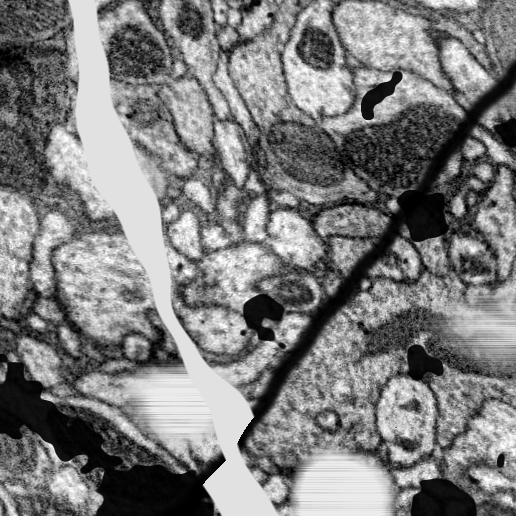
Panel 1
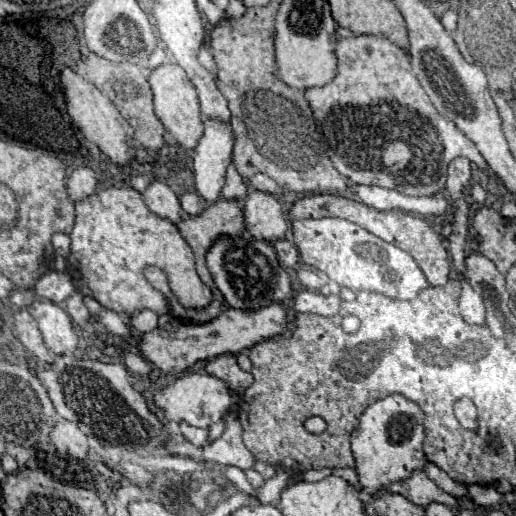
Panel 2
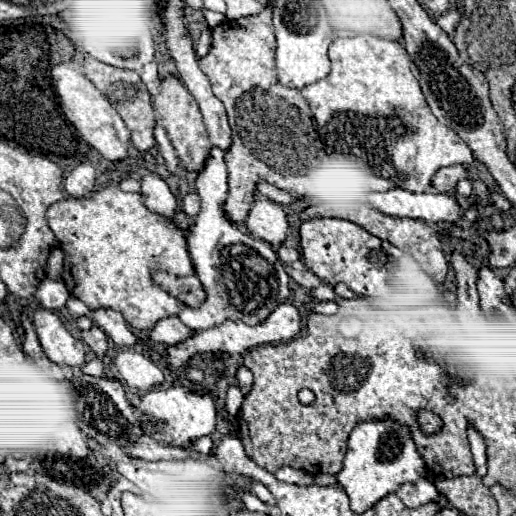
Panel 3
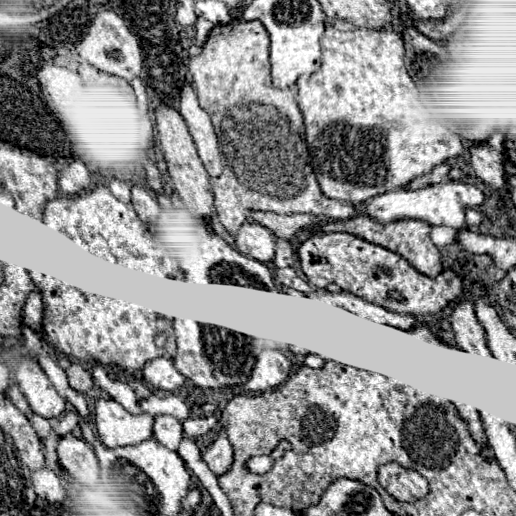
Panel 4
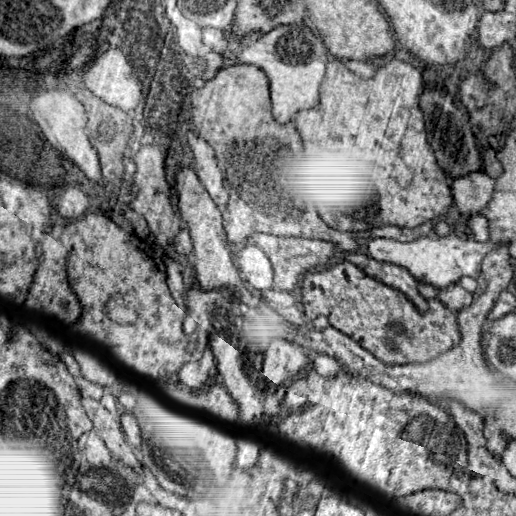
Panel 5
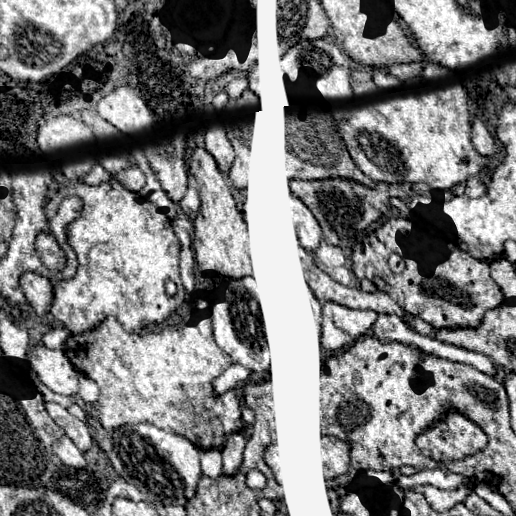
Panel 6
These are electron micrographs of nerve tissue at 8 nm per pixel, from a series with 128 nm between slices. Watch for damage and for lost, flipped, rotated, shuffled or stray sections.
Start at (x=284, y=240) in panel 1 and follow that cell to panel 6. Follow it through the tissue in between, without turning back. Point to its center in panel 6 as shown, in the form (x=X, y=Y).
(x=309, y=232)

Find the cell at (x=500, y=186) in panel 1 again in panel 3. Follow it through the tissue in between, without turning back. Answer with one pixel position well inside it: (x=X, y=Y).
(x=509, y=246)

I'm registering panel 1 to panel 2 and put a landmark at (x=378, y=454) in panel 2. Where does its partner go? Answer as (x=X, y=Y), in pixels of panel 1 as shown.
(x=395, y=449)

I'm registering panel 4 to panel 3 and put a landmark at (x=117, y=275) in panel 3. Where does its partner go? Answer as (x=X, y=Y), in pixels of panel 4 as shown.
(x=99, y=313)

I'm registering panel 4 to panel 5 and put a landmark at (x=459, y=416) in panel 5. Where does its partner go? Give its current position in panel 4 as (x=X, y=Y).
(x=456, y=419)

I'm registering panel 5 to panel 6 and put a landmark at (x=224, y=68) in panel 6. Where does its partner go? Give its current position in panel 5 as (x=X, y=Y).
(x=216, y=55)

